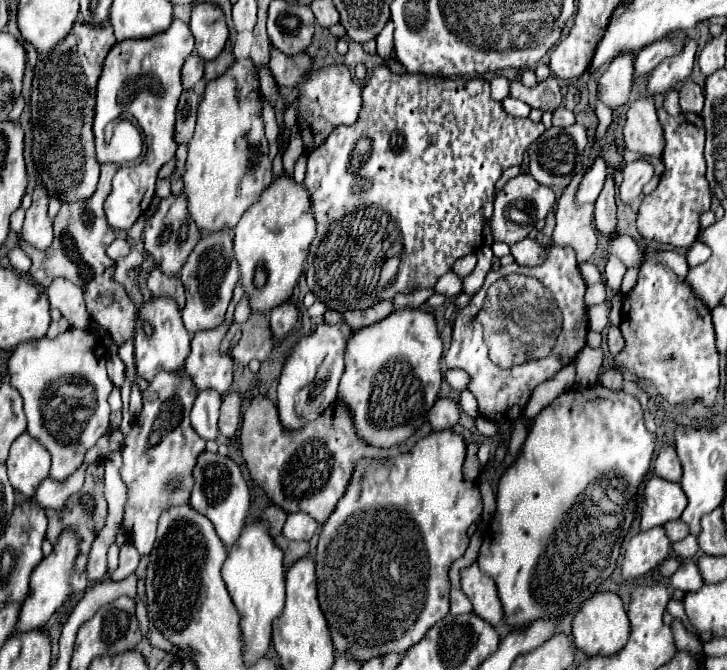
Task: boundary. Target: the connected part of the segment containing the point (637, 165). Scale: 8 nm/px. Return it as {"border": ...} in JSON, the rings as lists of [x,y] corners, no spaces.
{"border":[[[640,158],[640,160],[626,164],[622,174],[624,174],[624,180],[620,184],[620,200],[628,204],[642,194],[644,184],[650,182],[650,178],[654,176],[654,166],[648,160]]]}

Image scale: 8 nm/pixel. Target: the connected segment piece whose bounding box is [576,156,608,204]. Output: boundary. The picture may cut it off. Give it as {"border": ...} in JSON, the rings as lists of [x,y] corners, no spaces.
{"border":[[[596,156],[594,158],[594,164],[592,168],[584,174],[582,182],[580,182],[580,188],[576,192],[576,202],[578,204],[586,204],[586,202],[594,202],[604,186],[604,180],[606,180],[606,172],[608,170],[608,164],[602,156]]]}

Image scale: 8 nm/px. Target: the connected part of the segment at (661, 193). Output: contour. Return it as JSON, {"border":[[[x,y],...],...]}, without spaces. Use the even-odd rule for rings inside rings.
{"border":[[[654,96],[658,118],[664,130],[664,174],[658,188],[644,196],[638,210],[638,230],[646,240],[656,240],[670,244],[674,248],[688,250],[700,232],[700,214],[710,208],[710,184],[706,180],[706,160],[704,160],[704,120],[700,114],[678,114],[670,116],[662,108],[662,96]]]}

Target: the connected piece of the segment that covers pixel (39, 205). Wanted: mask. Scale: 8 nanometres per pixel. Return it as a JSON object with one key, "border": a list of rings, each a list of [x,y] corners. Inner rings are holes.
{"border":[[[38,184],[32,194],[32,206],[26,210],[26,220],[20,238],[40,250],[50,248],[54,240],[52,220],[48,218],[48,194],[44,192],[42,184]]]}

